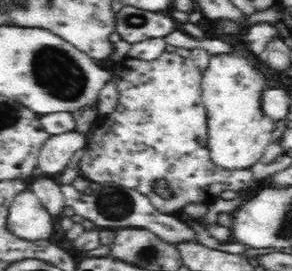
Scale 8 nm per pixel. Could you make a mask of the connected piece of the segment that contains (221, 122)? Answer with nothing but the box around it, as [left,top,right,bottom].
[202,55,276,174]

